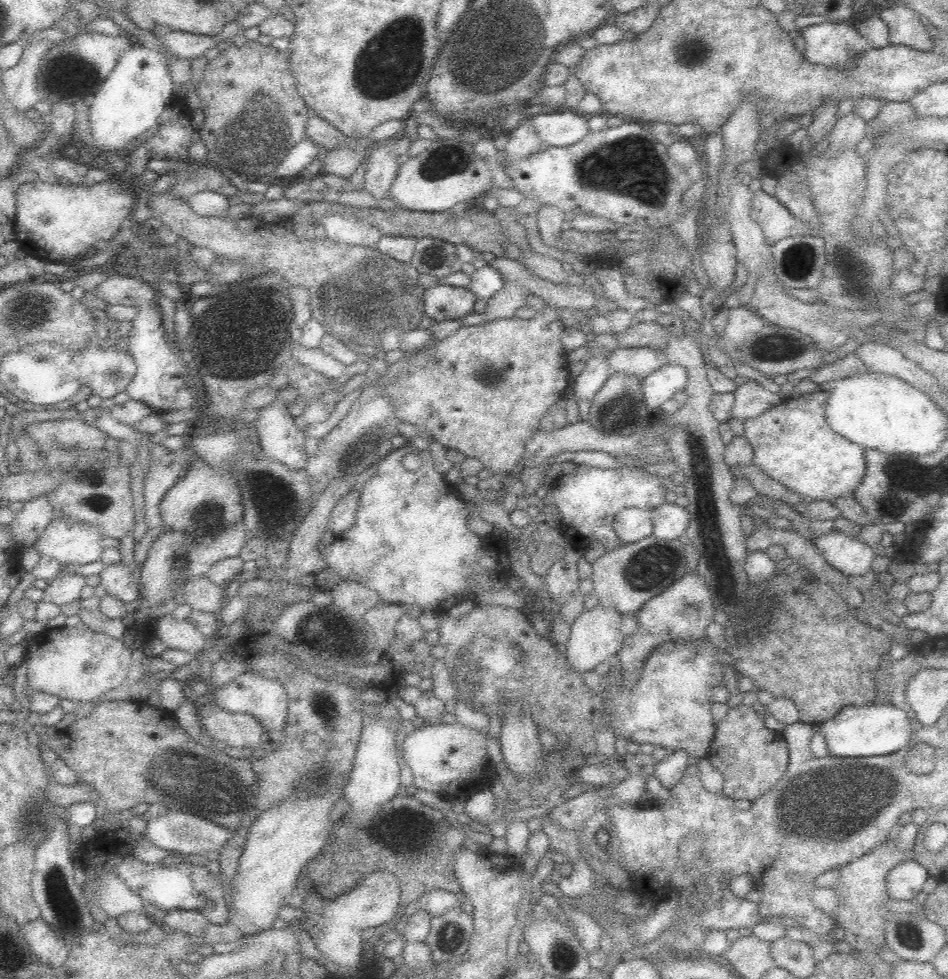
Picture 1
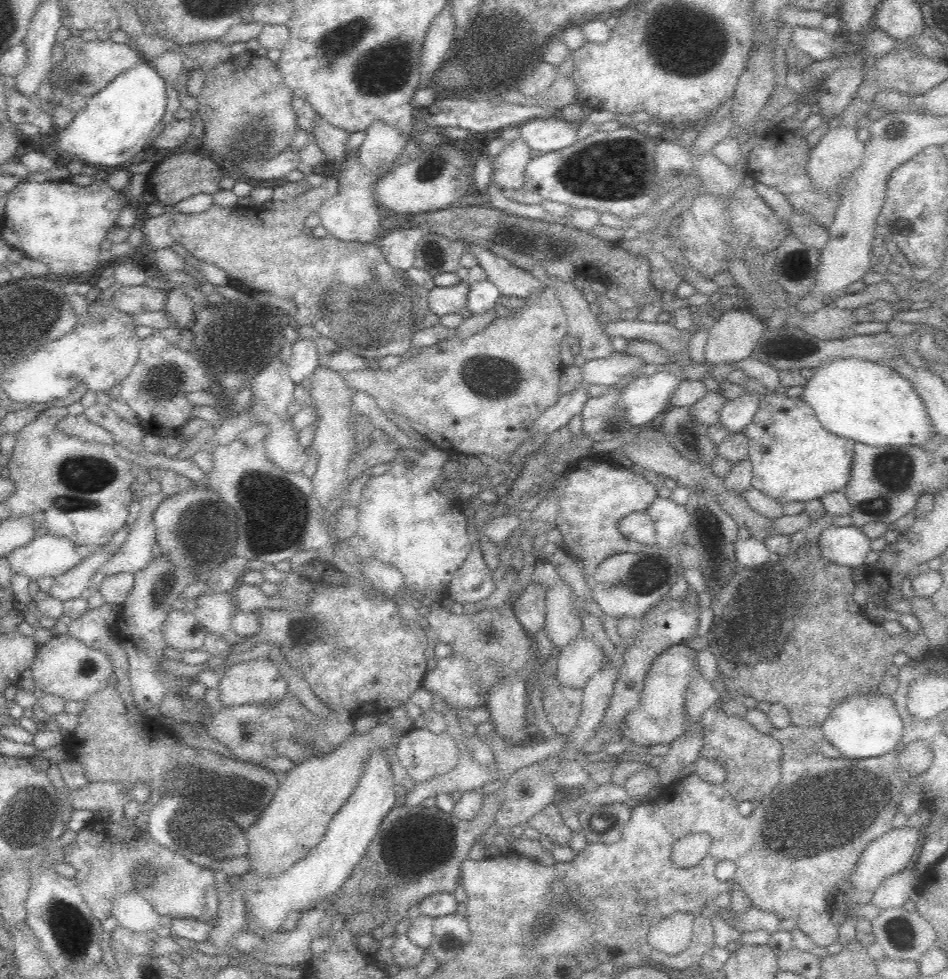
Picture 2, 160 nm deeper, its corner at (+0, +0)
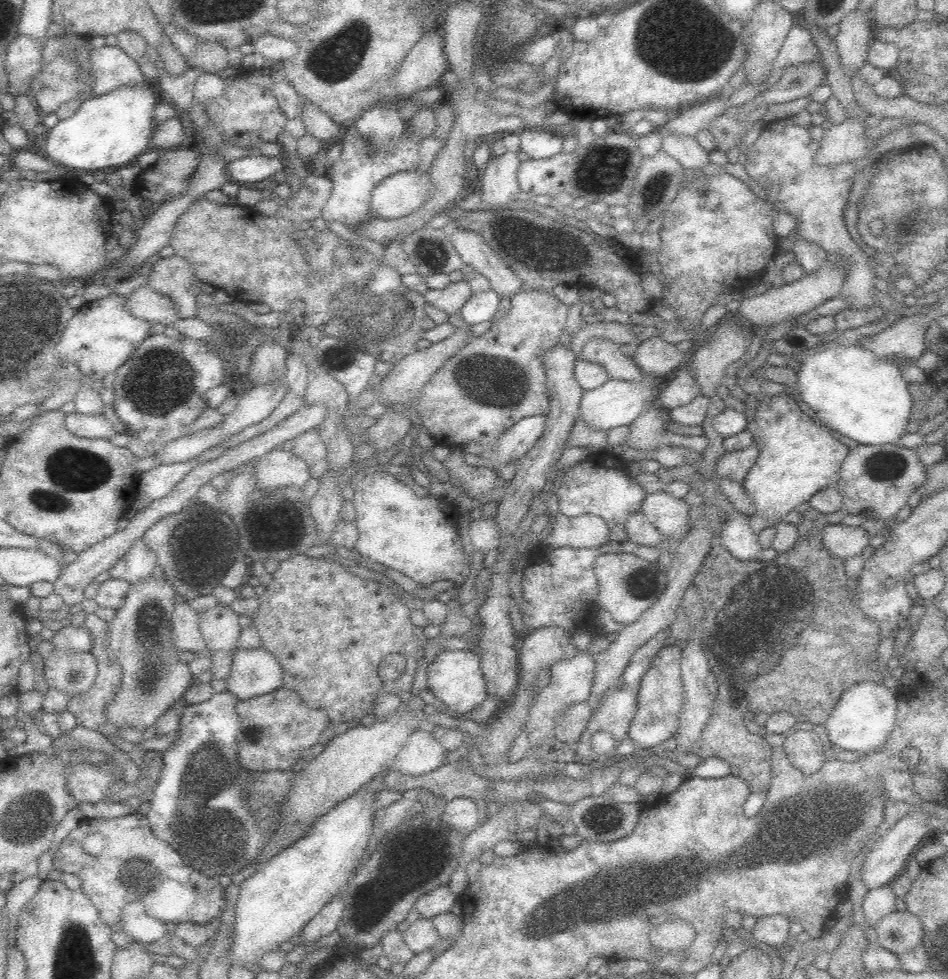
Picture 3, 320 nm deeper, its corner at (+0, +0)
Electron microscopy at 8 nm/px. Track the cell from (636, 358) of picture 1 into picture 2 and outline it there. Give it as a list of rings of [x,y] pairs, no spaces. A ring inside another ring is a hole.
[[[614,351],[606,358],[596,360],[588,360],[582,366],[581,376],[582,382],[588,386],[596,384],[602,386],[612,386],[620,380],[620,378],[633,378],[638,375],[638,371],[644,362],[634,355],[628,353],[619,353]]]

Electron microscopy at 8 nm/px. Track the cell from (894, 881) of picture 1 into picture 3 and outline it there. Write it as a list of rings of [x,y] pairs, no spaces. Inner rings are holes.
[[[885,884],[884,886],[870,889],[861,902],[865,924],[869,927],[869,931],[886,915],[896,911],[897,896],[892,892],[892,888],[892,884]]]

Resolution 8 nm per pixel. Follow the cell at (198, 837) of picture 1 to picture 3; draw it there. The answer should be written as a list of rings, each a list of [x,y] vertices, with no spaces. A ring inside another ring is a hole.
[[[225,691],[214,693],[210,700],[200,704],[179,706],[177,739],[163,752],[163,768],[153,788],[150,811],[147,813],[147,821],[154,836],[180,853],[184,863],[208,877],[238,872],[248,862],[254,862],[268,842],[268,831],[260,828],[256,813],[249,808],[248,802],[242,804],[240,800],[245,790],[244,774],[247,782],[251,772],[242,768],[238,756],[236,737],[241,730],[240,717],[236,714],[238,702],[239,698]]]

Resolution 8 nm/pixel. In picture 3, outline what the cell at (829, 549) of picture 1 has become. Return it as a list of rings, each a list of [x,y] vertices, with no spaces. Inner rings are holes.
[[[829,524],[822,532],[824,547],[832,557],[845,560],[859,556],[864,548],[869,546],[870,533],[862,526],[846,526],[844,524]]]

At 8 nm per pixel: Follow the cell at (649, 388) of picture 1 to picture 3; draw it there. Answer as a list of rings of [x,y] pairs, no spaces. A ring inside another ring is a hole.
[[[646,378],[642,381],[625,381],[618,379],[608,379],[600,386],[586,390],[580,400],[580,415],[584,423],[594,430],[610,430],[616,426],[632,424],[638,414],[652,404],[652,400],[657,398],[661,385],[654,384],[653,378]]]

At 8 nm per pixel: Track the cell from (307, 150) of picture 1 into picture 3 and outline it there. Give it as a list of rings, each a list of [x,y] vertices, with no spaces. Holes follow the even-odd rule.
[[[246,156],[228,163],[230,176],[236,184],[242,182],[262,182],[286,167],[287,160],[283,157],[266,158],[266,156]]]

